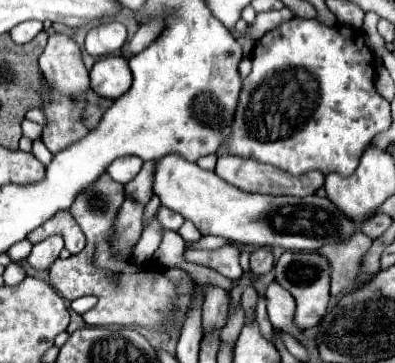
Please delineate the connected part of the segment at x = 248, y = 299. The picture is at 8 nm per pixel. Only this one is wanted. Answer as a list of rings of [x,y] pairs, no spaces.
[[[247,287],[247,289],[243,291],[241,305],[243,305],[243,309],[245,309],[245,315],[247,315],[247,317],[255,311],[255,305],[257,305],[257,291],[255,291],[253,287]]]

